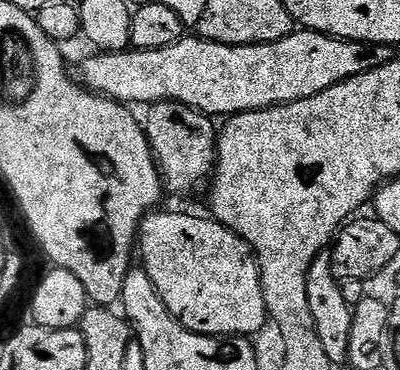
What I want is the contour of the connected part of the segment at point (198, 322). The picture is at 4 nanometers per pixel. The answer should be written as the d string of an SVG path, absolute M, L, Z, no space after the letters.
M156 209L144 217L137 251L143 254L142 270L165 301L165 309L198 335L255 337L269 323L255 251L214 217L202 219L163 210Z

